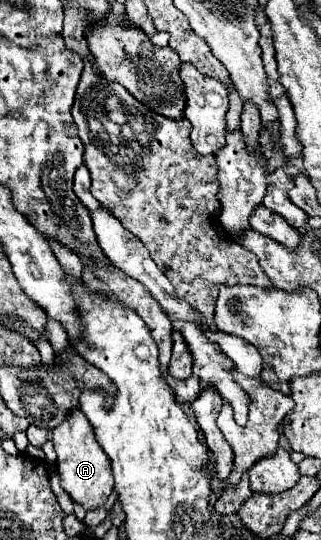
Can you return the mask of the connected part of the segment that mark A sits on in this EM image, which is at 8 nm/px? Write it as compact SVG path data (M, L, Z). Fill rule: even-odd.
M78 408L70 412L70 416L66 416L66 420L58 428L52 430L52 442L58 454L56 464L62 488L72 496L74 502L80 502L86 510L102 506L114 488L114 476L110 476L110 460L106 460L106 452L98 448L94 430Z

